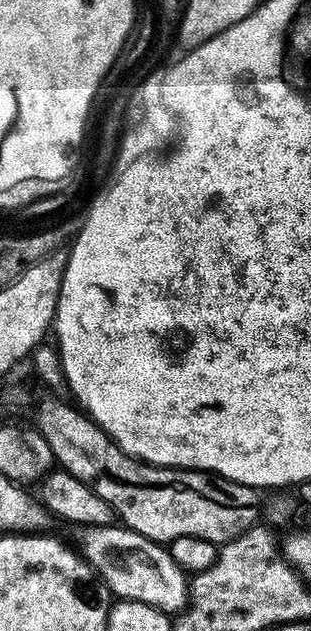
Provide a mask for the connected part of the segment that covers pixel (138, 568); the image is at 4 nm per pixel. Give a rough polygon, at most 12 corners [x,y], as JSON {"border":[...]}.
{"border":[[117,523],[84,533],[83,555],[114,598],[170,615],[187,574],[164,544]]}

